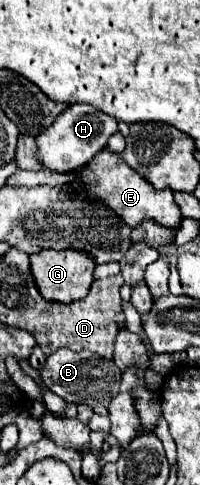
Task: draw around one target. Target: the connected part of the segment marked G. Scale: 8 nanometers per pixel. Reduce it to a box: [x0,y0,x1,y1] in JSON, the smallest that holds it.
[30,249,96,303]

